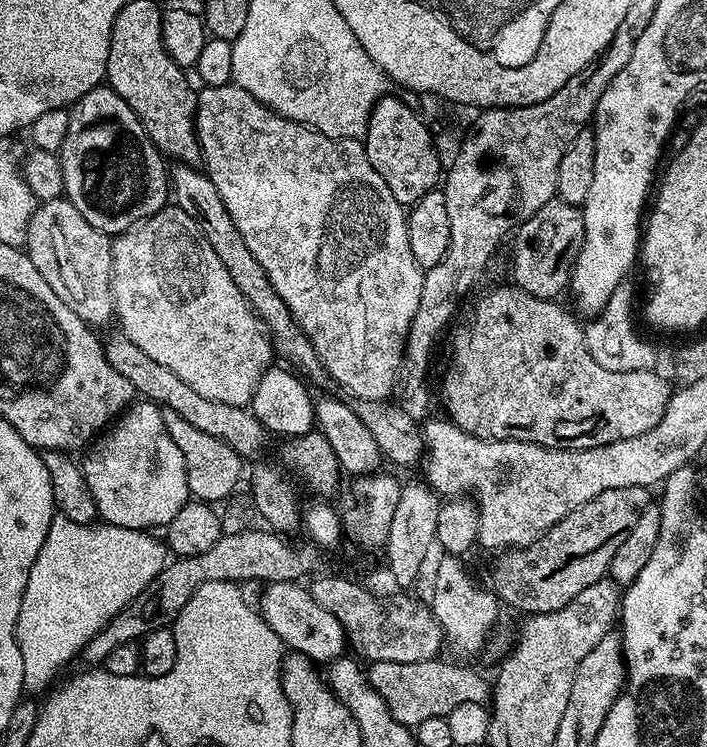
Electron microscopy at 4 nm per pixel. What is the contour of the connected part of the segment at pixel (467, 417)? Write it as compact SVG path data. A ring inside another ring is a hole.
M511 283L504 284L501 288L492 288L476 305L472 308L472 313L469 314L468 320L464 320L460 325L457 323L455 327L451 329L452 332L452 357L448 360L448 365L444 368L444 381L440 384L440 400L444 403L447 419L456 424L462 430L466 430L466 434L474 434L478 438L483 440L517 440L518 442L530 442L531 444L537 444L543 448L593 448L594 446L606 446L610 442L618 442L622 438L634 438L638 434L646 434L646 430L654 430L654 426L658 426L658 422L662 422L662 418L666 414L666 406L668 400L671 398L674 391L673 385L668 385L662 377L659 376L659 371L649 370L646 372L611 372L606 370L606 366L598 366L598 362L594 362L594 358L590 358L590 350L586 350L586 338L582 331L581 321L576 321L562 305L556 304L555 299L543 300L538 298L534 294L530 294L526 290L513 286Z

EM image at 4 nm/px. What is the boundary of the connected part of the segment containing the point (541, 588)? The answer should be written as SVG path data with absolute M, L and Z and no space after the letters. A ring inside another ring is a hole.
M618 486L614 490L602 490L598 498L590 498L590 502L582 502L578 510L566 514L562 522L558 522L549 532L540 535L533 544L524 548L513 548L499 553L496 565L492 568L491 591L495 592L496 599L501 605L517 608L523 614L535 614L538 612L549 612L550 610L562 610L566 602L570 602L586 586L594 586L594 582L605 579L608 576L608 567L617 552L618 546L626 542L630 530L638 523L638 517L642 510L650 506L648 500L650 494L648 488L642 486Z

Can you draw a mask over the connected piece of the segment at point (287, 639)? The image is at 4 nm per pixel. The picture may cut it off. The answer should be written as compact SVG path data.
M287 580L265 587L260 596L258 611L264 621L278 634L285 649L301 652L303 656L324 666L340 659L346 652L346 639L342 622L326 606L320 606L303 583Z

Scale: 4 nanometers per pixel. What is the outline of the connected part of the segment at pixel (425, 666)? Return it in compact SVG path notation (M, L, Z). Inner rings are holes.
M437 658L434 660L423 660L422 662L382 662L374 661L367 665L368 681L370 686L374 686L374 690L382 698L382 702L386 702L386 706L394 718L398 718L398 722L402 722L407 728L415 730L419 724L426 722L426 718L438 718L439 716L447 716L450 710L454 710L454 706L463 706L466 702L478 702L487 705L490 700L490 684L483 680L478 673L472 668L467 668L467 663L456 662L460 664L451 664L445 658Z

